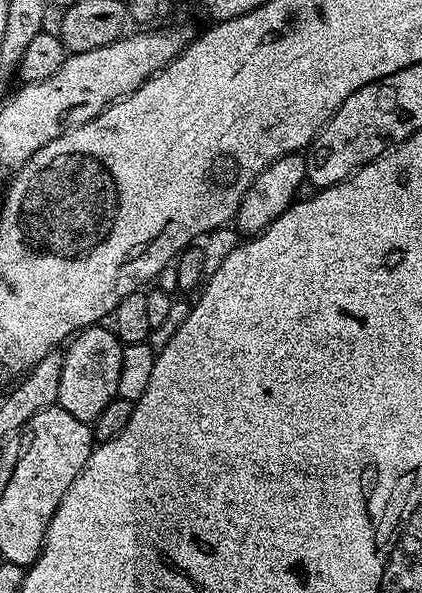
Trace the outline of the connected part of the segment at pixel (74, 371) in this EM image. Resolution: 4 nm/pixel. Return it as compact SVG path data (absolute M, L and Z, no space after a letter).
M108 326L86 328L71 337L62 355L62 378L58 382L59 407L79 420L96 420L98 414L102 414L102 410L106 410L106 406L117 399L118 374L122 370L122 345L119 338Z

